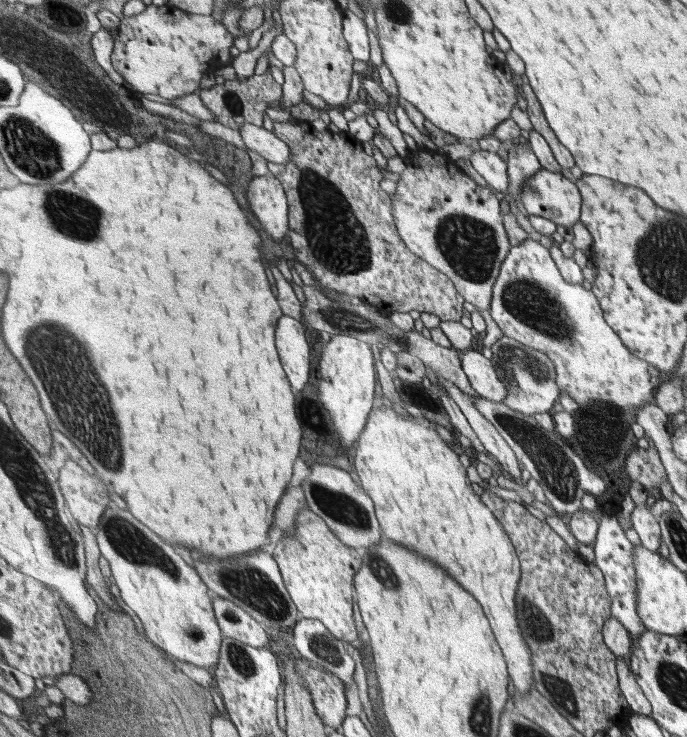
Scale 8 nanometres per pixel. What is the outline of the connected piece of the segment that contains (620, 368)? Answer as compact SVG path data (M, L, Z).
M527 239L519 246L512 247L495 283L491 306L490 314L503 334L551 357L558 373L559 388L575 403L589 406L605 400L633 413L647 403L654 403L655 389L661 384L661 372L635 356L623 344L619 333L607 322L599 297L592 289L587 290L583 283L567 282L549 248L545 248L541 242Z

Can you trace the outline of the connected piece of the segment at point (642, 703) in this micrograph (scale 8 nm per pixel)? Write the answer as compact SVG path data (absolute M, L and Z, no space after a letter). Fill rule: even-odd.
M618 656L617 668L619 671L619 688L623 689L623 694L627 698L627 704L633 713L651 715L651 706L647 700L642 686L637 682L629 661L624 657Z

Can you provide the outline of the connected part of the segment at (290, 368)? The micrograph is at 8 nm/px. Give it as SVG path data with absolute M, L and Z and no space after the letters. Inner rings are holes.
M284 314L277 328L277 345L292 388L300 394L309 384L313 368L311 344L303 322Z

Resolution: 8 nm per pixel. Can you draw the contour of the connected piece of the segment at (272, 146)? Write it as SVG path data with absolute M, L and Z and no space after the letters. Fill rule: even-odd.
M249 123L241 124L241 126L240 131L243 135L243 142L247 144L249 150L265 158L269 165L281 166L292 159L291 147L283 142L273 131Z

